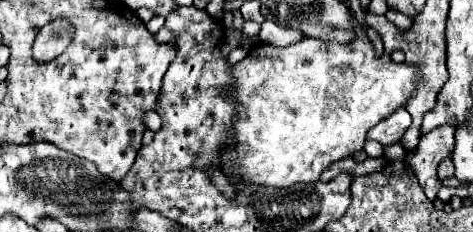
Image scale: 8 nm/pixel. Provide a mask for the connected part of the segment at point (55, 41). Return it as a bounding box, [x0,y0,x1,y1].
[33,20,73,62]

